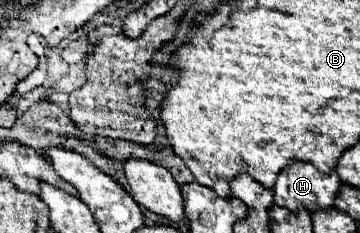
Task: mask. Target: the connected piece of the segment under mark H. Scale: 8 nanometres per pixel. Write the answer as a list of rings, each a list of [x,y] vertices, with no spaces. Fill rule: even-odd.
[[[292,160],[274,184],[274,202],[290,210],[330,208],[338,192],[340,178],[334,170],[320,172],[312,162]]]

